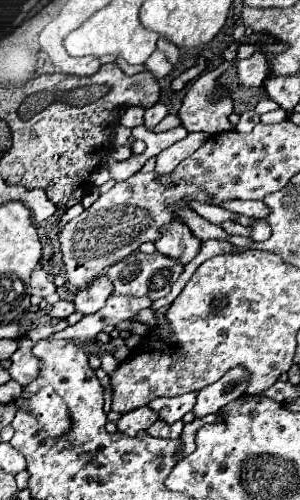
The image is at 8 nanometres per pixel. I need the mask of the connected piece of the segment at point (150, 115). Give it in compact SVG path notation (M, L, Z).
M157 102L155 106L151 106L145 112L145 128L147 130L153 130L153 126L157 126L165 116L167 116L167 106L161 104L161 102Z

